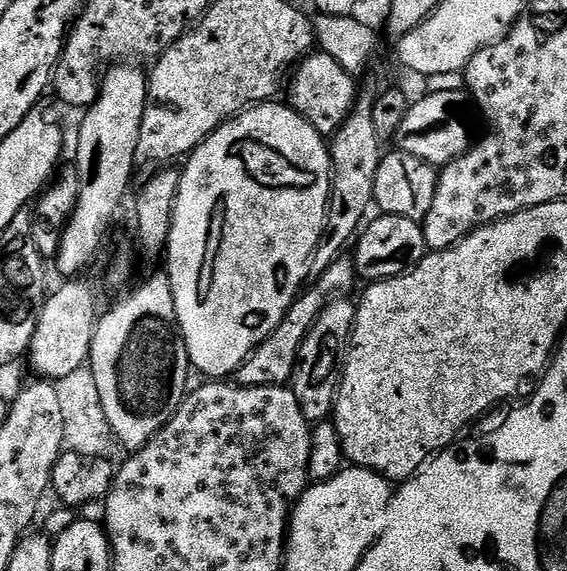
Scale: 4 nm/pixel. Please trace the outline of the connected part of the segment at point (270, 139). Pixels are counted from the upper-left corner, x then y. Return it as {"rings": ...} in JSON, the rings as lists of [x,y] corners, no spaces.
{"rings":[[[277,102],[258,103],[256,107],[242,111],[234,119],[228,119],[223,126],[217,128],[215,133],[211,133],[204,139],[195,148],[193,154],[184,160],[185,167],[183,166],[181,171],[181,184],[175,197],[167,244],[167,256],[169,255],[167,278],[175,301],[177,326],[181,332],[181,338],[185,341],[185,352],[189,354],[192,370],[202,371],[205,377],[213,381],[224,380],[238,371],[245,358],[285,320],[285,314],[288,313],[294,299],[302,290],[301,282],[309,275],[309,262],[325,228],[325,213],[329,209],[331,182],[331,164],[326,140],[298,111],[294,111],[284,102],[281,102],[282,104]]]}

